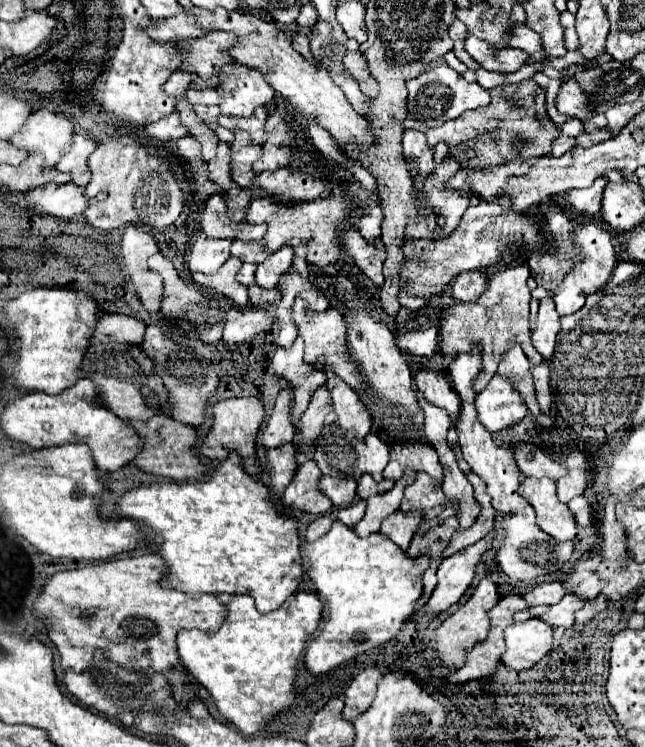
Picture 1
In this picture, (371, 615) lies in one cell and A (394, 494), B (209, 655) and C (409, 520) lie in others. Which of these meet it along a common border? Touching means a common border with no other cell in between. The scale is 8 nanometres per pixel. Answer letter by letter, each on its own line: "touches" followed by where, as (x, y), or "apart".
A: touches (363, 536)
B: touches (308, 641)
C: touches (392, 541)

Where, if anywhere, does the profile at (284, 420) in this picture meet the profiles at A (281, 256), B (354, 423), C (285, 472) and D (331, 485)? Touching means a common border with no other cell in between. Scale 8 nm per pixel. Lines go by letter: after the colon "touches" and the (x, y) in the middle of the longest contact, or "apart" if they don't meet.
A: apart
B: apart
C: touches (280, 444)
D: apart

